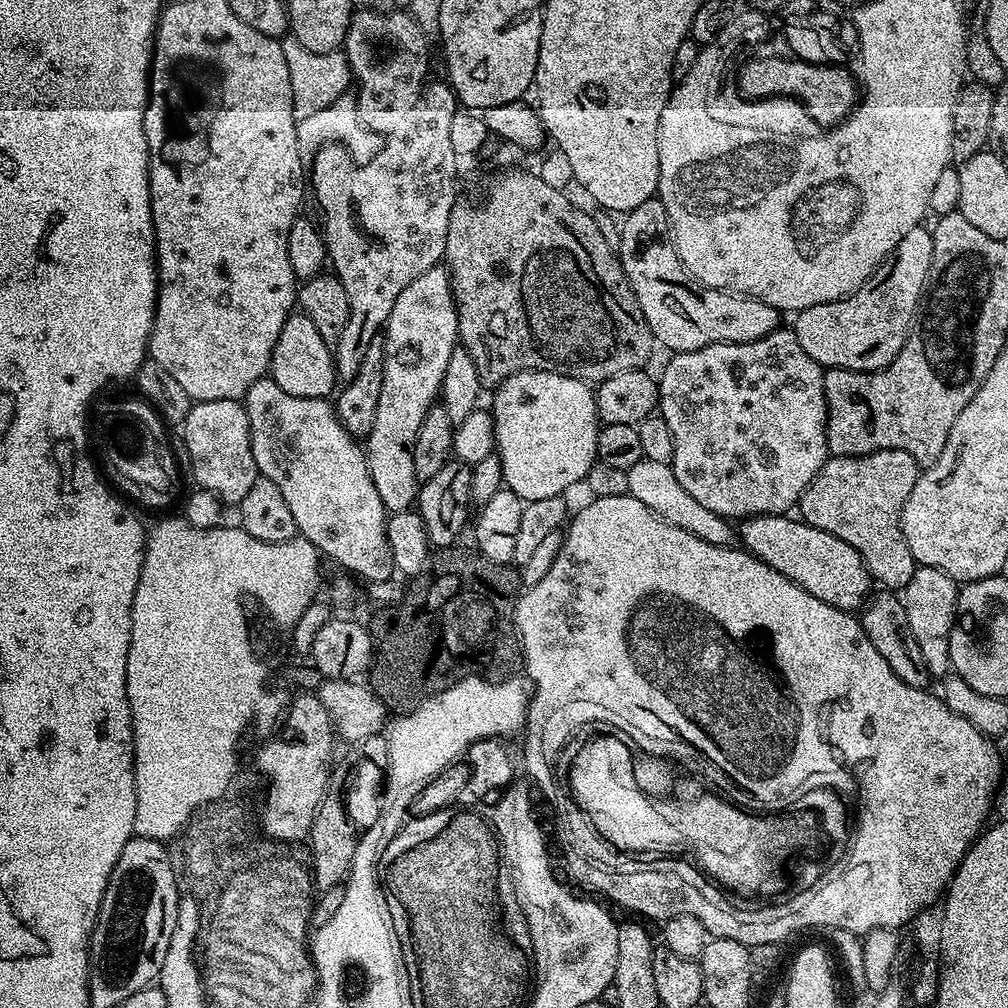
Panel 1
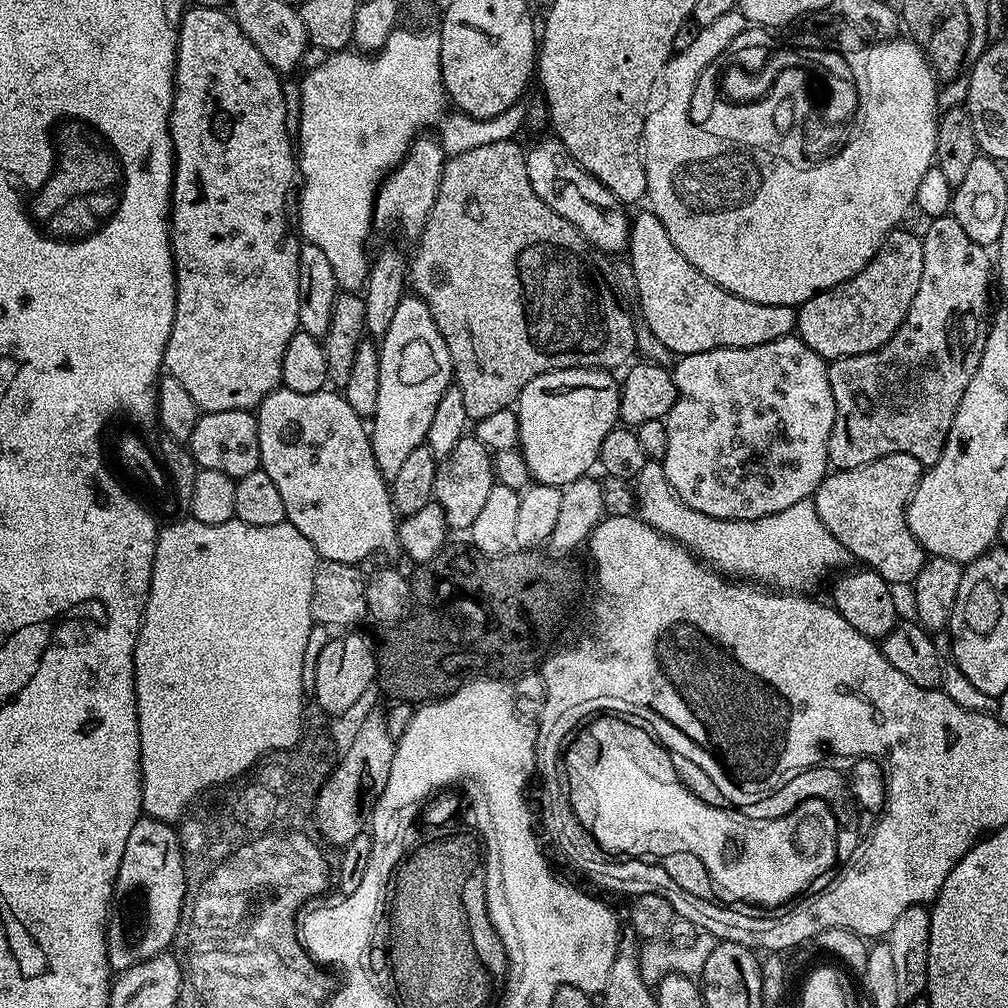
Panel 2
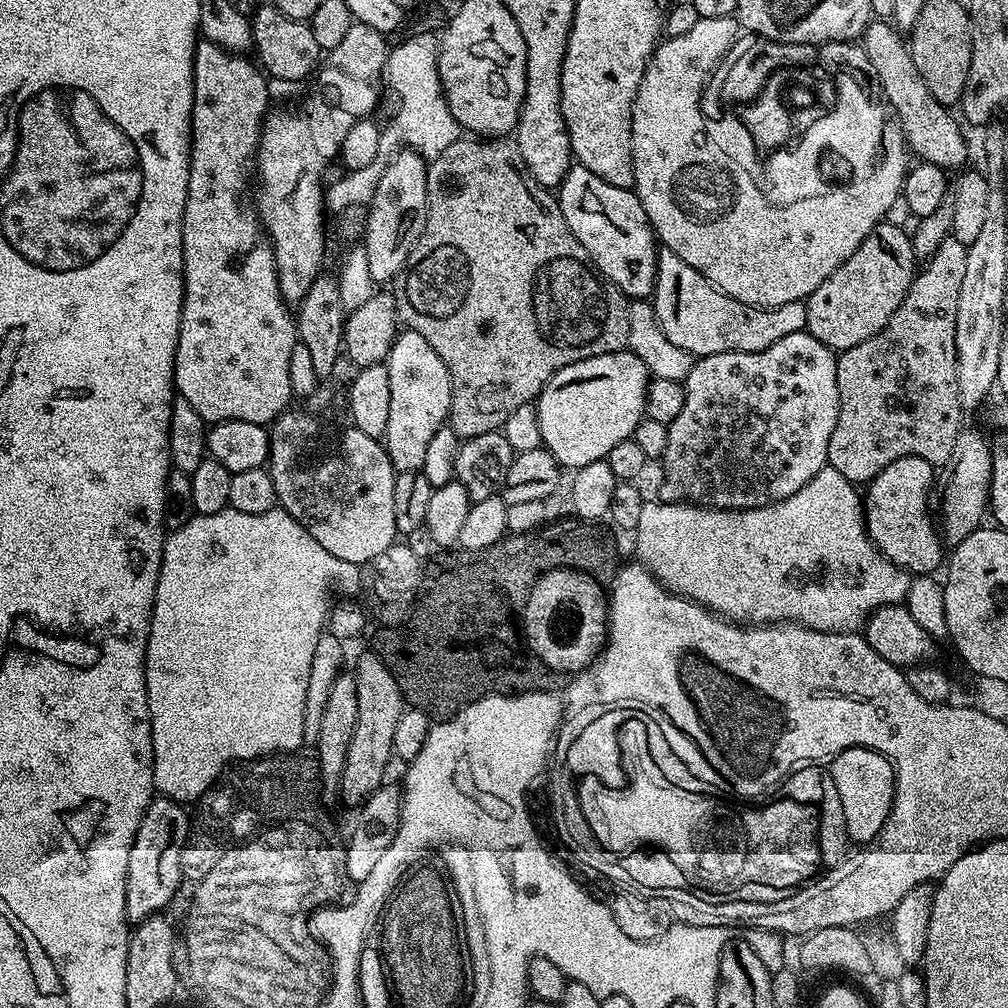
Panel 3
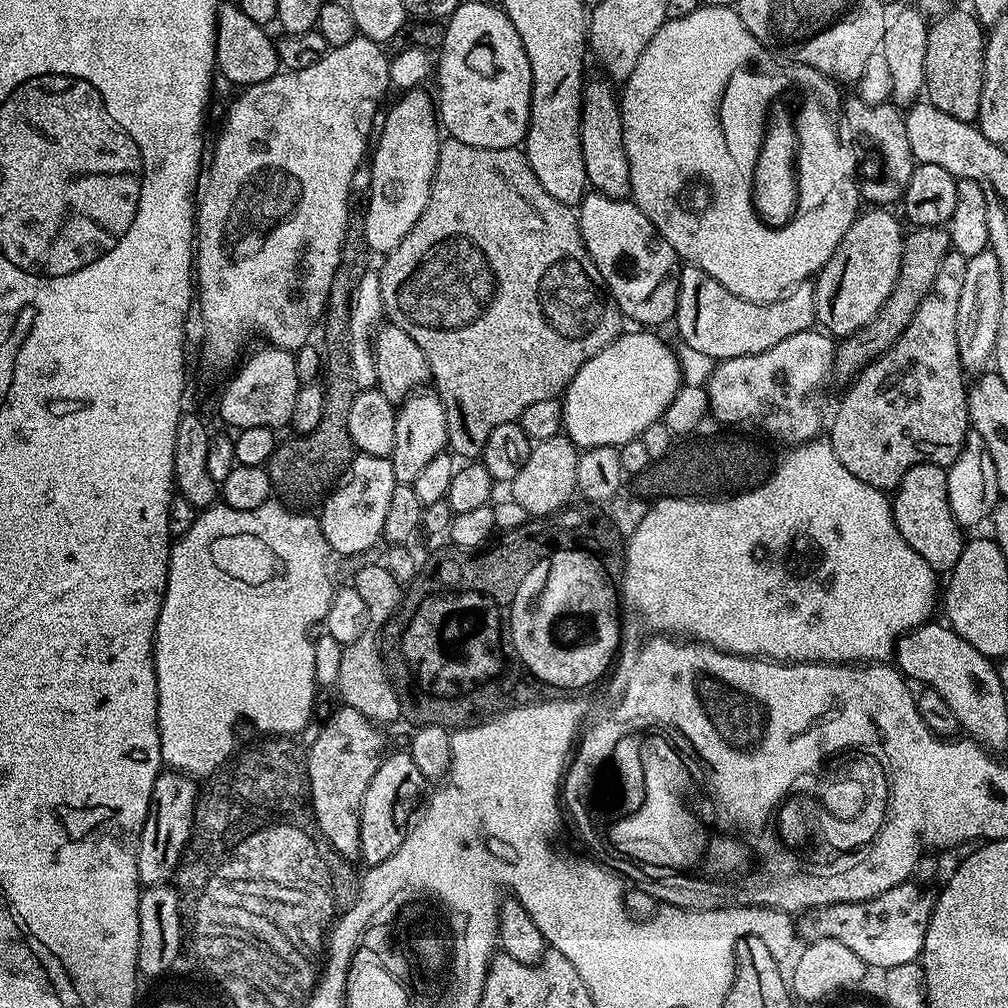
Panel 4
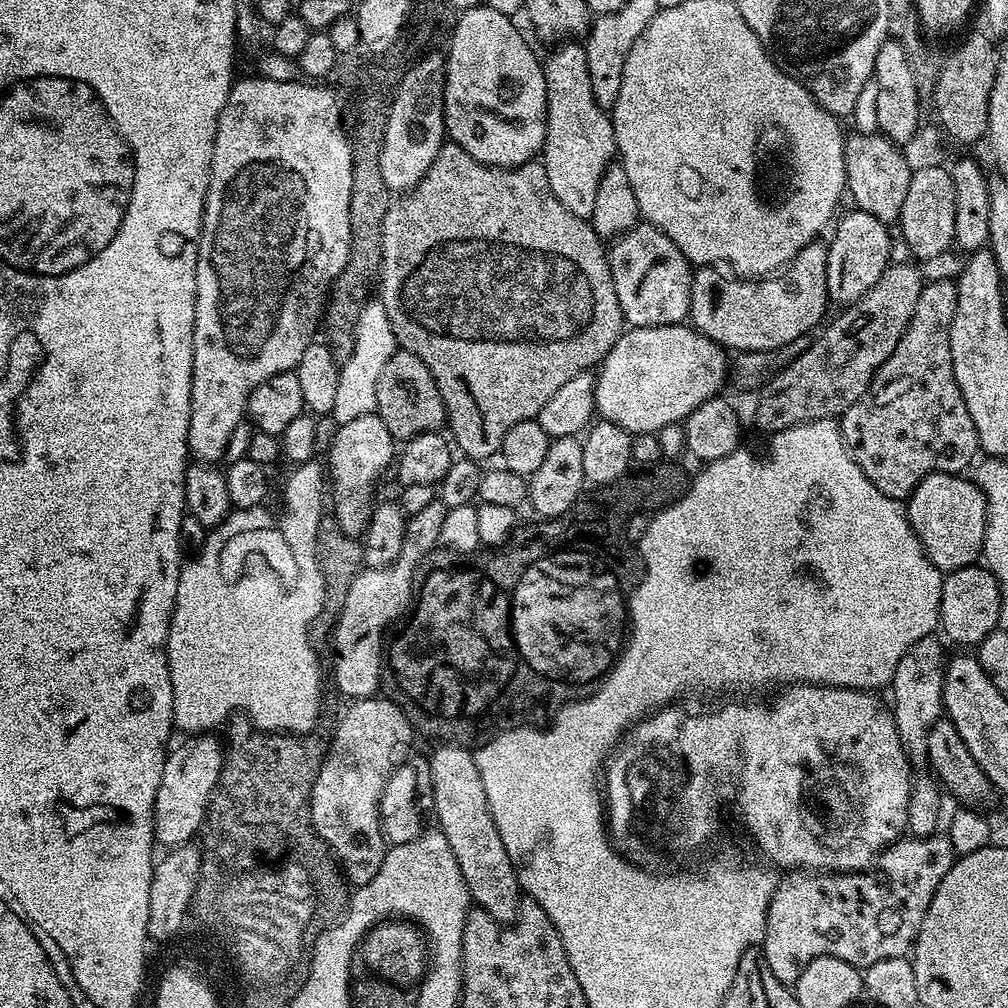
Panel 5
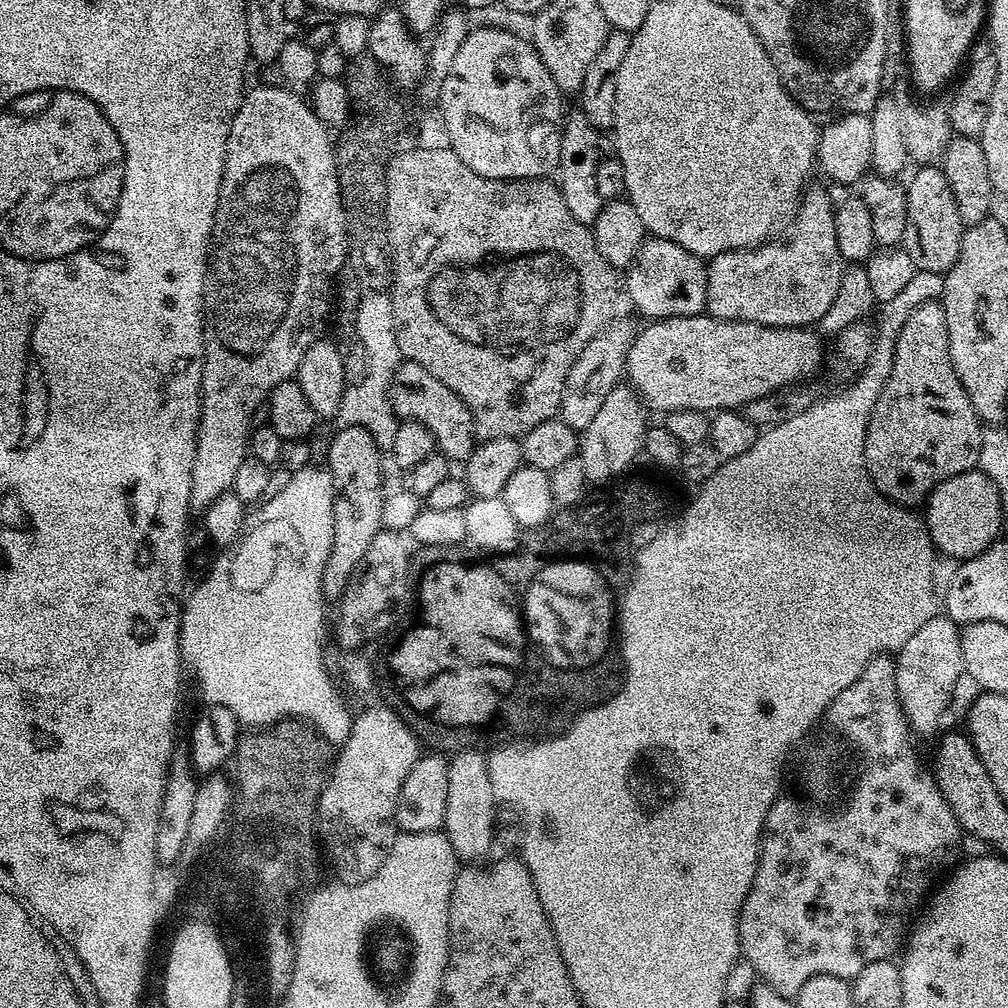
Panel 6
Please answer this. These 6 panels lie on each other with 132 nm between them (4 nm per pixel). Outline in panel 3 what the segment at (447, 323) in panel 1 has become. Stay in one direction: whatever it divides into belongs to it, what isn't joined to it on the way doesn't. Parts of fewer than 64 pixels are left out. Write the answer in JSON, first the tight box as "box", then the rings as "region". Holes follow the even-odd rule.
{"box":[382,330,452,472],"region":[[[407,330],[397,331],[386,367],[390,374],[390,415],[386,422],[382,443],[397,472],[419,472],[426,462],[426,450],[430,447],[431,439],[434,438],[434,434],[438,434],[440,428],[445,427],[448,414],[452,410],[450,374],[446,370],[446,362],[442,362],[438,354],[434,354],[434,346],[430,346],[430,342],[422,338],[422,334]]]}

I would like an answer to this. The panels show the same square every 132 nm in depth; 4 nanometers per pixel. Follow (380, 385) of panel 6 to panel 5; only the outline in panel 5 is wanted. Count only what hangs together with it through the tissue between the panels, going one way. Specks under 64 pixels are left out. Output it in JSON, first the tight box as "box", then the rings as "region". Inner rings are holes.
{"box":[330,298,397,422],"region":[[[376,298],[369,300],[368,305],[358,314],[352,355],[347,357],[346,363],[340,369],[334,410],[330,413],[337,422],[362,418],[362,414],[375,412],[378,374],[382,374],[382,366],[390,362],[390,358],[397,350],[396,335],[390,326],[390,318],[386,318],[383,304]]]}

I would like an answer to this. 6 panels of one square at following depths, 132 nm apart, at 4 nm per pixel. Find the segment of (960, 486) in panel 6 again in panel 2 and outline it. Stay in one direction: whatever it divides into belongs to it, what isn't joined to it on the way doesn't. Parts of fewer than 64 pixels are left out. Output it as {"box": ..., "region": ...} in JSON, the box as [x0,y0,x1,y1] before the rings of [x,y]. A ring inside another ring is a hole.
{"box":[814,454,926,585],"region":[[[890,454],[886,458],[878,458],[869,464],[857,468],[832,470],[825,475],[824,481],[816,488],[814,503],[818,510],[818,518],[822,518],[822,526],[842,542],[849,557],[856,556],[863,567],[872,569],[887,584],[911,585],[918,578],[926,559],[924,547],[910,534],[908,525],[908,499],[914,494],[922,475],[922,465],[918,458],[910,458],[910,454]]]}

